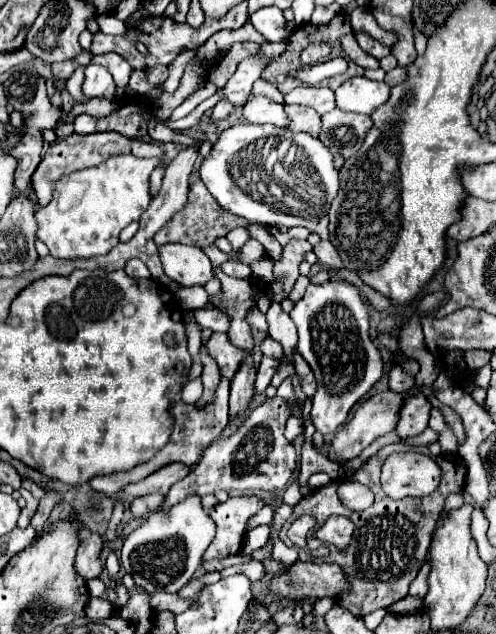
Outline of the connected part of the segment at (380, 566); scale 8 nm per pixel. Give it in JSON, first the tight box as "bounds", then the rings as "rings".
{"bounds":[294,444,466,618],"rings":[[[390,444],[384,446],[380,452],[376,452],[374,456],[370,456],[362,468],[358,468],[350,480],[360,482],[364,486],[368,486],[374,494],[376,500],[370,508],[366,510],[350,510],[346,508],[340,498],[338,498],[338,482],[330,482],[318,490],[312,490],[308,496],[304,496],[296,506],[294,506],[294,516],[298,514],[310,514],[312,518],[316,518],[316,524],[324,524],[324,520],[330,514],[342,514],[346,518],[350,518],[354,522],[354,534],[352,534],[352,542],[348,546],[346,552],[338,552],[336,548],[332,548],[332,554],[328,554],[326,558],[318,558],[317,561],[334,562],[340,564],[342,570],[348,574],[348,582],[352,582],[352,590],[348,594],[340,594],[338,602],[340,606],[344,606],[346,610],[350,610],[354,616],[362,618],[378,608],[386,608],[402,598],[408,596],[408,584],[416,578],[420,566],[424,564],[424,558],[428,554],[430,548],[430,540],[432,540],[432,532],[436,526],[436,520],[442,512],[444,500],[452,494],[452,492],[462,492],[464,488],[464,480],[466,480],[466,464],[458,454],[440,454],[434,456],[434,462],[440,466],[442,470],[442,478],[438,488],[424,498],[400,498],[394,500],[390,496],[386,496],[380,488],[380,468],[384,464],[384,460],[392,454],[392,452],[400,452],[402,444]]]}

